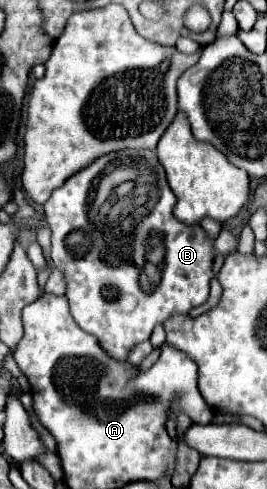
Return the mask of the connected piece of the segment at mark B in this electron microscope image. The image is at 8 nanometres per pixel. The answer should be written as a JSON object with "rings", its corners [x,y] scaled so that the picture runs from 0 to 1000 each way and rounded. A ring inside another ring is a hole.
{"rings":[[[416,311],[356,327],[333,344],[311,344],[273,364],[258,364],[228,384],[213,384],[191,405],[169,413],[169,450],[191,466],[191,532],[243,560],[251,573],[251,613],[281,658],[348,687],[371,691],[371,703],[408,720],[408,728],[438,736],[476,736],[476,724],[521,699],[558,695],[573,671],[610,663],[648,642],[708,642],[715,630],[753,626],[783,609],[783,577],[805,564],[798,532],[805,503],[775,474],[745,462],[700,462],[648,442],[648,425],[663,405],[618,368],[610,339],[596,335],[581,311]],[[401,356],[453,356],[453,376],[401,397],[401,405],[371,405],[356,389],[371,372]],[[521,413],[588,413],[581,425],[521,450]],[[573,479],[603,479],[618,491],[618,528],[596,577],[566,581],[543,564],[543,519],[551,519],[551,487]]]}

